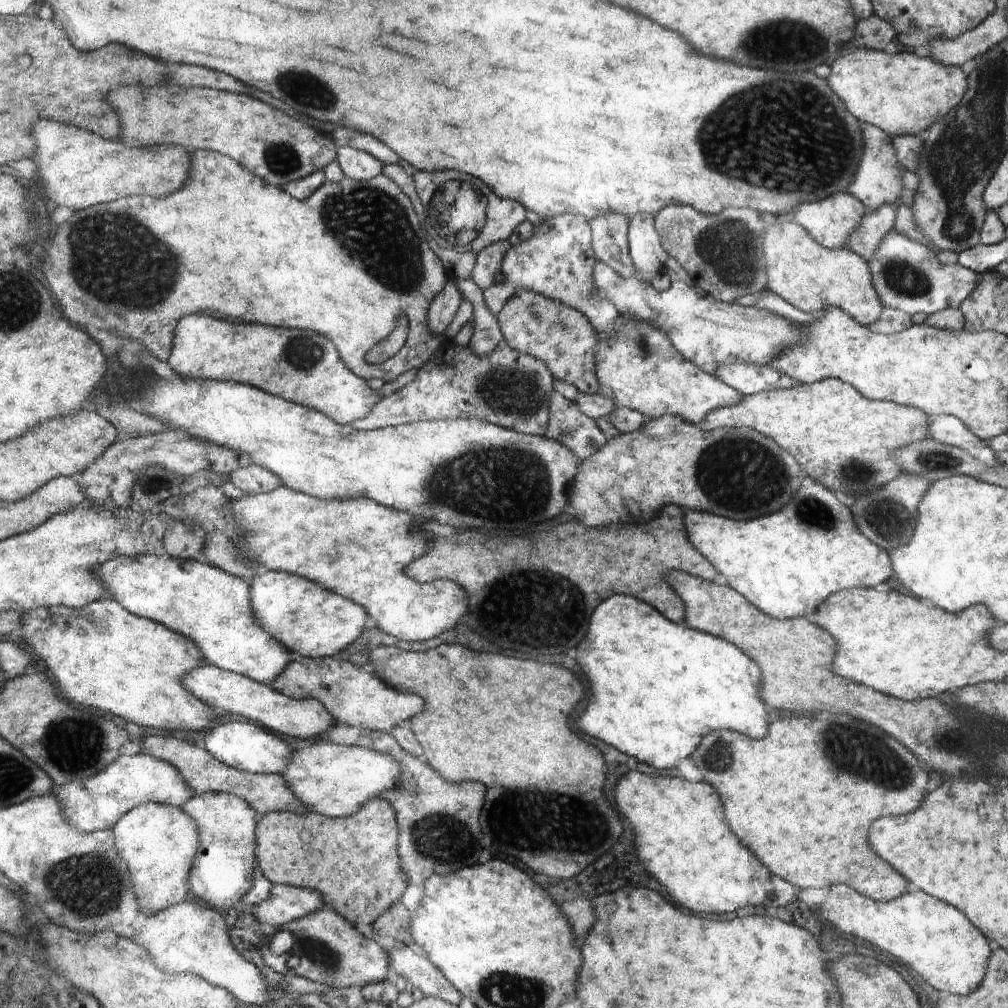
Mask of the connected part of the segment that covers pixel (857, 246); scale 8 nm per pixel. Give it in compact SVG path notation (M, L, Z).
M894 204L885 205L872 213L867 212L849 238L846 248L859 253L867 262L874 259L883 240L892 231L896 232L895 215Z

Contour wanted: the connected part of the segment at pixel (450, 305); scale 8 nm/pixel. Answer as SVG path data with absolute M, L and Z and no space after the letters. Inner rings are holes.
M447 283L446 290L435 296L428 312L428 326L433 333L443 334L451 317L462 304L463 296L454 283Z

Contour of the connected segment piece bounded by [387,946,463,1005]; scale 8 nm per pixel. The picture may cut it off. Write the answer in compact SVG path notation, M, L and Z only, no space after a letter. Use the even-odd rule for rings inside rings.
M393 946L392 950L387 951L387 955L394 977L404 978L425 996L438 997L453 1005L458 1005L461 1001L461 992L422 952L412 947L394 949Z

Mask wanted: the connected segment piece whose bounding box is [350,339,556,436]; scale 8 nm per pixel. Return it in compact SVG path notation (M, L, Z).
M502 339L495 349L485 357L479 357L471 347L459 346L452 341L443 344L441 350L424 367L419 368L412 383L402 387L388 397L382 397L363 419L355 420L350 426L356 430L369 431L395 427L414 421L431 421L457 418L477 418L492 421L492 424L512 429L527 435L544 436L549 423L549 398L554 388L554 374L536 357L513 349Z

